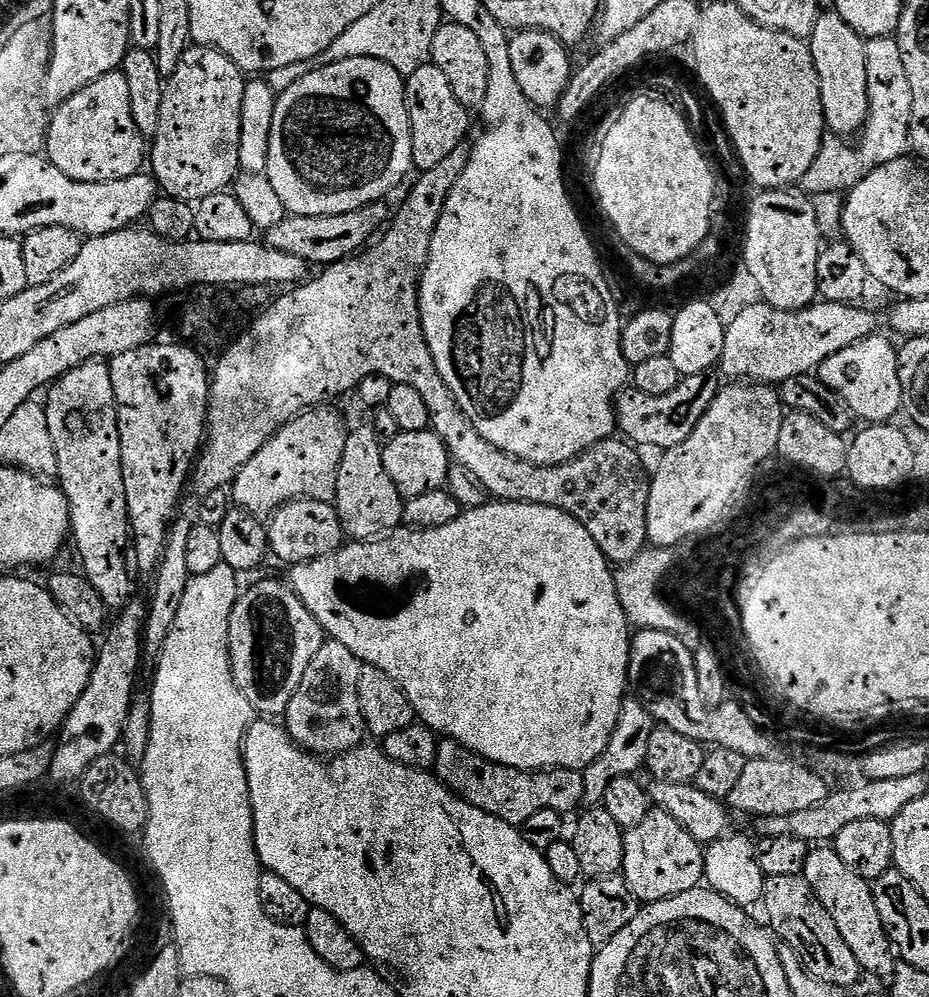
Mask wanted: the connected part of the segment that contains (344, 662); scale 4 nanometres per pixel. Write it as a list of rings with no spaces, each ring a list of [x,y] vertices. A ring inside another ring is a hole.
[[[325,639],[288,703],[286,727],[301,748],[313,754],[339,754],[365,739],[366,725],[360,705],[361,671],[362,661],[349,648],[337,640]]]

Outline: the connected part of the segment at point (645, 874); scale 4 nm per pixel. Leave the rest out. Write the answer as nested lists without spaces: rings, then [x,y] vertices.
[[[667,810],[649,811],[642,822],[635,824],[633,828],[624,833],[624,867],[622,875],[624,880],[632,888],[632,893],[644,904],[653,904],[659,900],[665,900],[671,896],[677,896],[683,892],[689,892],[701,887],[704,875],[705,849],[701,841],[696,840],[680,823],[674,819],[672,813]]]

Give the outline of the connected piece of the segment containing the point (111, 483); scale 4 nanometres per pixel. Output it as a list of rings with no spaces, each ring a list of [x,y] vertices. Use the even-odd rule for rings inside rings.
[[[93,358],[78,367],[72,368],[69,372],[65,372],[59,380],[51,385],[52,393],[48,396],[48,421],[46,427],[48,436],[52,439],[51,451],[56,452],[56,468],[60,471],[59,487],[62,489],[64,496],[68,499],[68,518],[70,521],[70,536],[74,541],[76,539],[76,548],[80,551],[80,564],[82,574],[92,583],[94,588],[98,590],[98,594],[104,602],[105,609],[120,610],[129,603],[132,594],[132,576],[128,573],[128,564],[130,568],[130,560],[124,557],[124,551],[130,548],[130,521],[128,518],[128,507],[126,506],[126,486],[124,485],[124,475],[122,474],[122,450],[120,449],[120,415],[116,409],[116,395],[112,389],[112,370],[107,363],[101,362],[99,359]]]

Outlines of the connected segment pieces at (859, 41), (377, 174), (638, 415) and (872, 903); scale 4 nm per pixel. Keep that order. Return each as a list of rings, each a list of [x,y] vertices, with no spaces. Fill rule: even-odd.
[[[825,11],[812,28],[810,47],[822,81],[824,114],[829,125],[856,128],[870,116],[868,95],[868,46],[865,37],[849,26],[839,11]]]
[[[352,56],[348,59],[333,59],[331,61],[333,64],[328,64],[325,68],[316,68],[314,67],[311,70],[308,70],[305,74],[305,77],[301,81],[296,81],[292,86],[286,91],[279,93],[277,102],[276,102],[276,112],[274,114],[273,120],[273,134],[270,141],[270,150],[268,154],[268,168],[270,171],[267,173],[267,180],[272,184],[272,191],[274,193],[275,199],[277,201],[281,200],[289,209],[287,210],[291,215],[294,216],[329,216],[330,214],[346,214],[347,212],[353,212],[359,208],[365,208],[367,204],[374,204],[385,199],[384,195],[387,194],[391,188],[396,188],[404,179],[408,176],[408,171],[413,171],[414,168],[414,120],[410,115],[410,104],[404,101],[404,82],[406,82],[405,77],[401,75],[400,70],[394,67],[392,64],[387,64],[384,60],[376,60],[373,57],[356,57]]]
[[[685,376],[678,387],[670,390],[670,394],[657,396],[639,390],[625,391],[625,396],[621,395],[615,405],[619,431],[633,445],[649,444],[659,450],[667,450],[686,442],[686,438],[694,434],[698,422],[708,410],[710,395],[704,389],[704,382],[704,376]]]
[[[828,842],[809,851],[802,875],[816,891],[816,897],[827,906],[838,922],[838,930],[842,930],[842,938],[846,938],[846,944],[850,946],[850,950],[854,950],[861,969],[865,973],[873,972],[876,976],[891,977],[897,971],[898,952],[891,935],[884,929],[882,914],[878,914],[878,902],[874,898],[869,877],[845,862]]]

